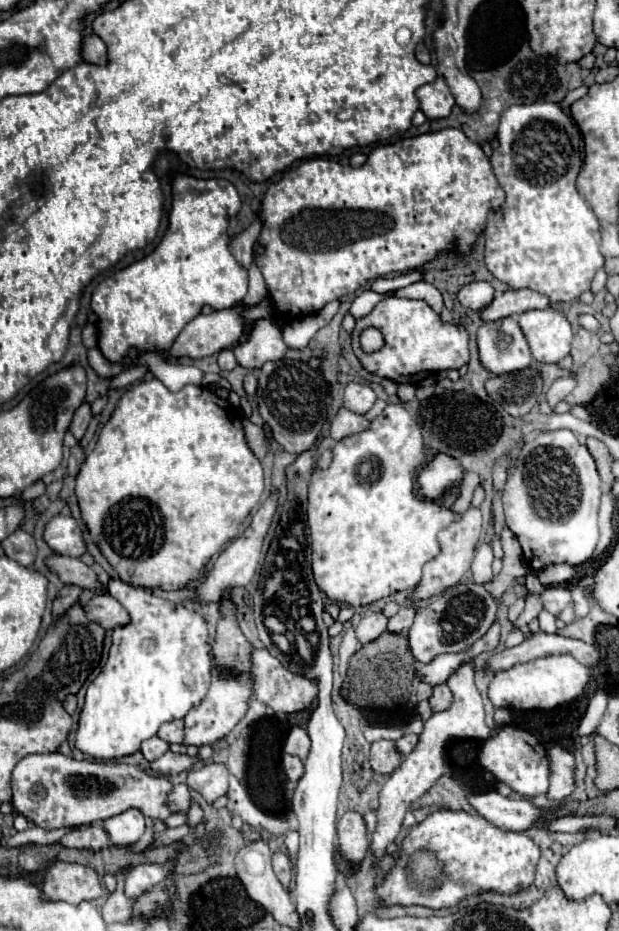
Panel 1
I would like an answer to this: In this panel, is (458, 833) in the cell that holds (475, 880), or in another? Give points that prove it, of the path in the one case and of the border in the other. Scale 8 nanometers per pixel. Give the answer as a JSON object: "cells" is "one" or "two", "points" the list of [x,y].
{"cells":"one","points":[[469,868]]}

